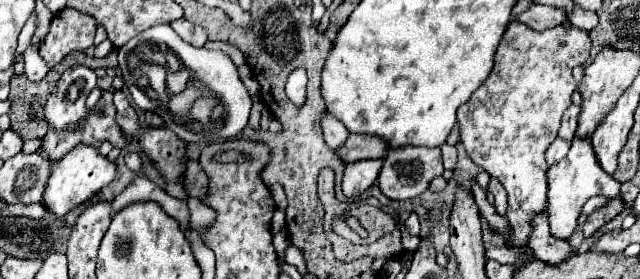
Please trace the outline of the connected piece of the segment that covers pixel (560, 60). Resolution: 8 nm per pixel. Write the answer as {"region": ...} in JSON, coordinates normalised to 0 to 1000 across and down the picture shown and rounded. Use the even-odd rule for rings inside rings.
{"region":[[[798,75],[777,168],[770,262],[714,405],[730,556],[792,677],[792,785],[802,814],[795,878],[820,878],[830,771],[855,735],[852,541],[867,505],[877,419],[902,319],[892,254],[920,211],[920,176],[920,118],[898,90],[836,111],[814,75]]]}

